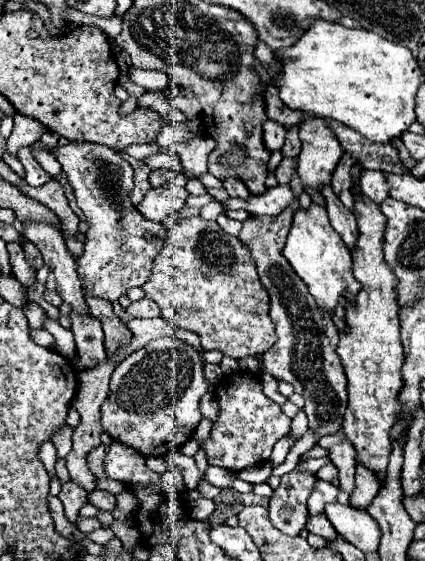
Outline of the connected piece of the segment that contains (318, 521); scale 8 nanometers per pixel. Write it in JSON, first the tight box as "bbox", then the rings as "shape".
{"bbox":[306,516,338,542],"shape":[[[314,516],[314,518],[310,518],[308,524],[306,524],[306,528],[310,532],[326,538],[326,542],[334,542],[338,538],[336,532],[334,532],[334,528],[332,528],[332,524],[328,524],[328,518],[326,516]]]}

